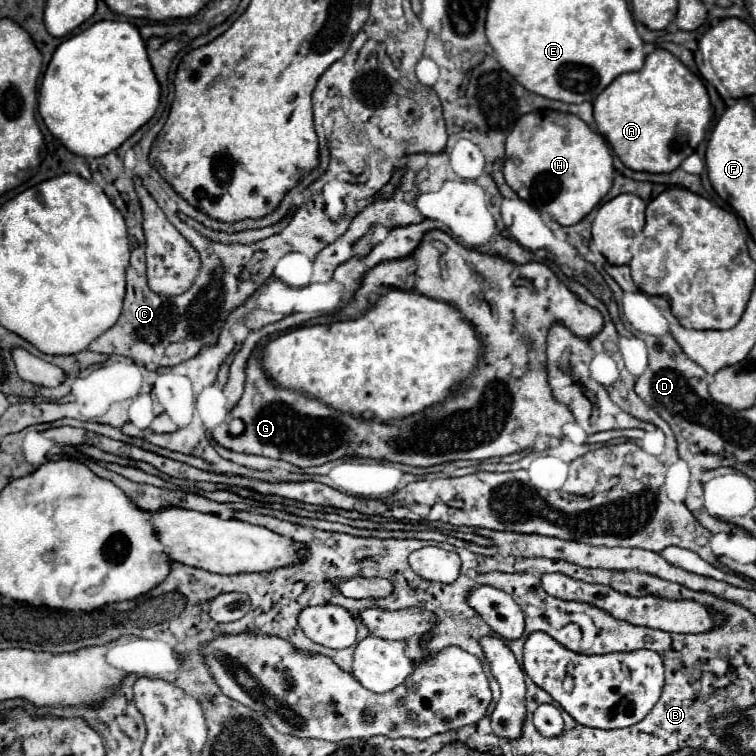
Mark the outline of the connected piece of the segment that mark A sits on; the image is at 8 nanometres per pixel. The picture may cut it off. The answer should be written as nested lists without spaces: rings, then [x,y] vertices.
[[[657,48],[637,72],[617,76],[593,102],[593,116],[619,160],[637,172],[673,172],[695,152],[711,122],[705,84],[679,58]]]

